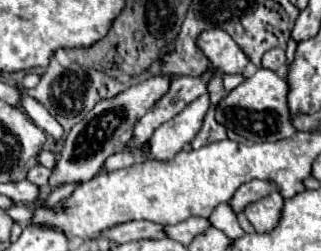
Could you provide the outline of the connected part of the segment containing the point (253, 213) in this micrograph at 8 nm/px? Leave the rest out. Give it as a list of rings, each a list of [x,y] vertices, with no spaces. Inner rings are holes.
[[[273,190],[271,194],[267,194],[267,198],[261,198],[259,202],[247,206],[245,216],[255,226],[257,232],[269,232],[277,226],[281,210],[283,210],[283,196],[279,194],[279,190]]]

